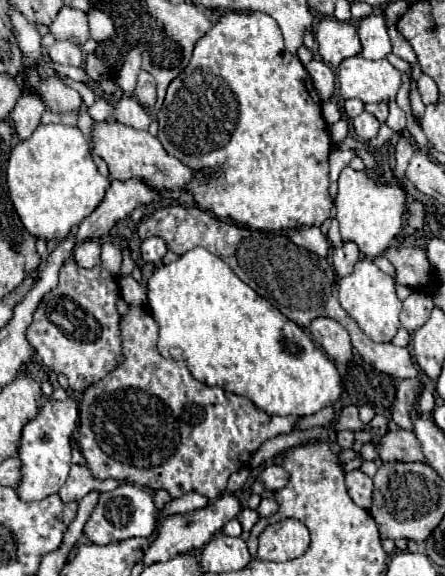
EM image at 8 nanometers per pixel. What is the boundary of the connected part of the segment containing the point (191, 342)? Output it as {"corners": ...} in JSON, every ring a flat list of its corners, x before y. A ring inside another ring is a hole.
{"corners":[[195,247,175,263,155,269,146,290,151,315,159,325,159,353,175,361,183,359,195,379,247,397,257,409,299,409,299,417,305,417,301,409,309,409,309,415,313,415,339,399,343,381,325,351,317,347,295,321,287,319,277,307,259,297,225,261,207,249]]}

